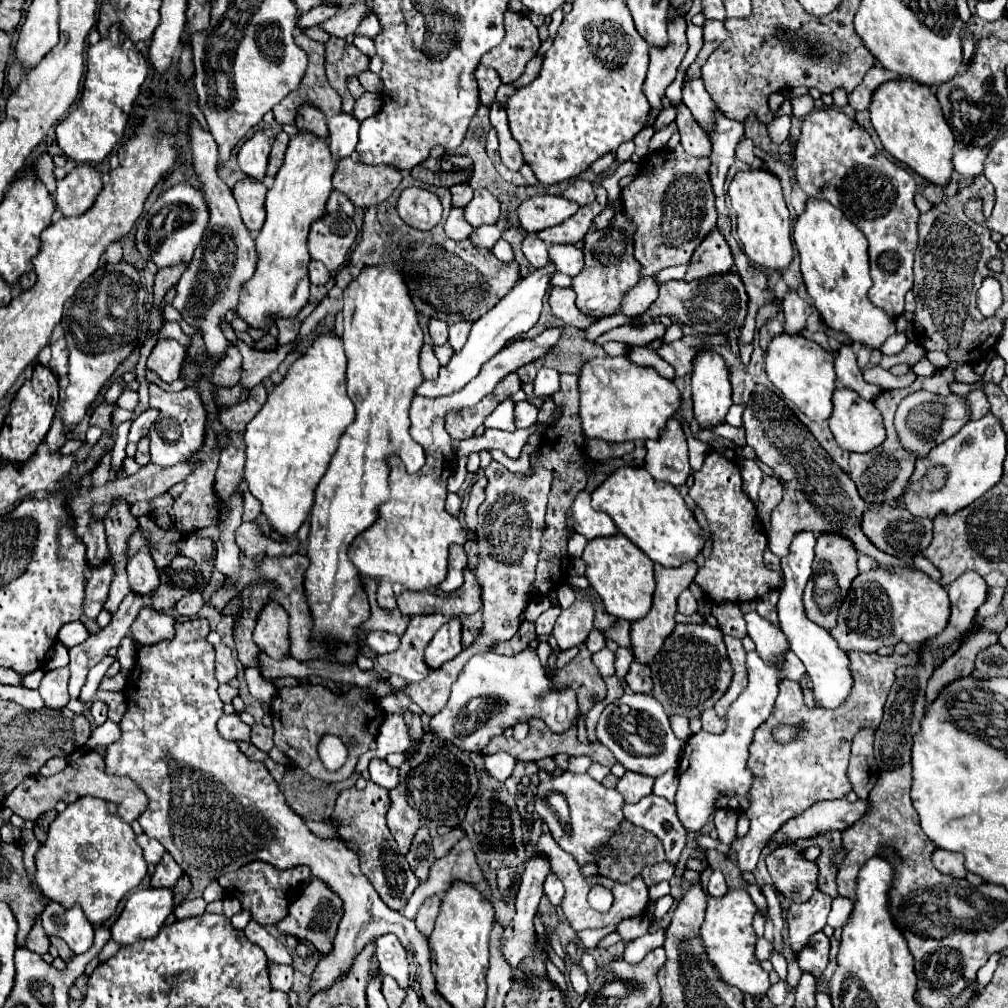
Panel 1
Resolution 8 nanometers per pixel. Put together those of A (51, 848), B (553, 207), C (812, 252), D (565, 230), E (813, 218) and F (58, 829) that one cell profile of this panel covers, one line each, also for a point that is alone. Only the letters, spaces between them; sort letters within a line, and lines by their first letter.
A F
B
C E
D

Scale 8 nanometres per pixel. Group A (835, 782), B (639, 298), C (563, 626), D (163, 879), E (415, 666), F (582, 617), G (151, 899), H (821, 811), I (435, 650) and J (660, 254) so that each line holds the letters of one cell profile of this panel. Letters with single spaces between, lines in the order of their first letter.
A
B
C F
D
E
G
H
I
J

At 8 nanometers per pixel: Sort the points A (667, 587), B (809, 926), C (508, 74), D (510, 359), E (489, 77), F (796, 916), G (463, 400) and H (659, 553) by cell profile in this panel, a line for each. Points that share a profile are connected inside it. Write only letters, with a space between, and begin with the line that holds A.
A
B F
C
D G
E
H

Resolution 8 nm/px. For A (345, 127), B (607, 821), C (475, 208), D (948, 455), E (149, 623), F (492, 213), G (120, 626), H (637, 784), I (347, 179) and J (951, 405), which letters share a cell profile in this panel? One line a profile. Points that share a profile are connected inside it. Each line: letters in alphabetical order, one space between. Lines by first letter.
A
B
C F
D
E
G
H
I
J

